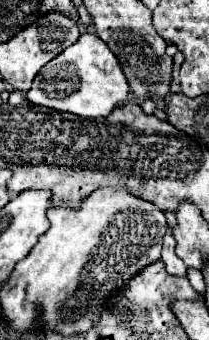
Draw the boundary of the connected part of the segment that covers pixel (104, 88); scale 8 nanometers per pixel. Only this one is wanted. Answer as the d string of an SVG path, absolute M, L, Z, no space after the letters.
M83 33L77 43L51 59L51 63L47 63L47 67L43 67L43 71L39 71L35 77L31 91L25 93L25 97L35 105L67 111L81 119L107 117L117 105L125 103L127 95L129 83L119 67L117 57L111 53L107 43L93 33Z

